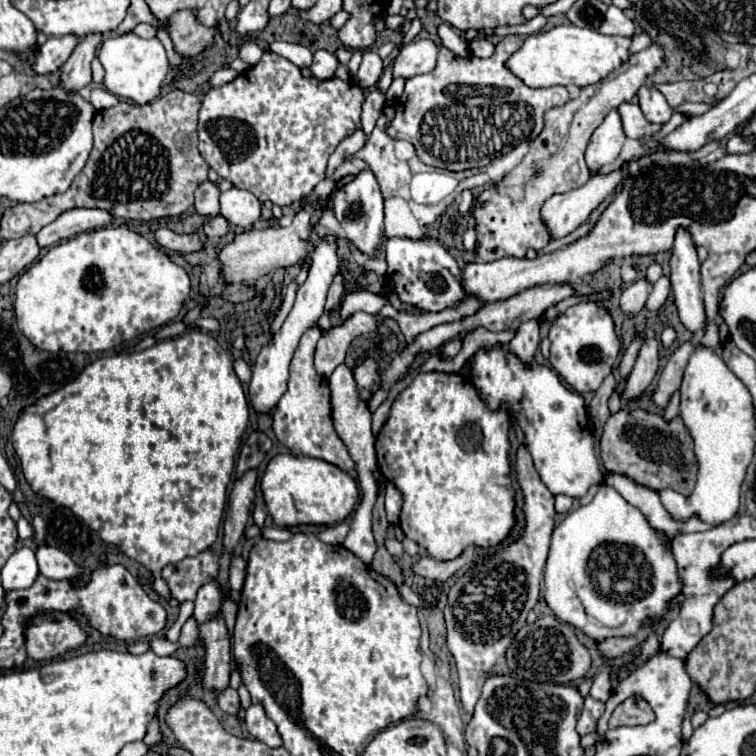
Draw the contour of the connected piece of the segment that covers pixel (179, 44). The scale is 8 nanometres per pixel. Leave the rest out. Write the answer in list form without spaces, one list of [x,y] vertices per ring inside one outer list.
[[[193,10],[175,12],[173,18],[169,20],[167,28],[169,28],[169,36],[175,44],[175,50],[187,58],[201,54],[213,42],[213,36],[217,32],[217,28],[207,28],[207,26],[199,24]]]

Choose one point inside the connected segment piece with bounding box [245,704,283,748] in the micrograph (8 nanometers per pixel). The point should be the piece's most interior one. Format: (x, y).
(259, 727)

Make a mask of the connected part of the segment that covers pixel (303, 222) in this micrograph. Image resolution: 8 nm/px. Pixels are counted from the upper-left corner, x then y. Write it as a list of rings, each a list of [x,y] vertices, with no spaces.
[[[307,204],[301,208],[293,222],[285,228],[265,228],[265,230],[249,230],[243,234],[237,234],[227,246],[219,252],[219,268],[227,284],[245,284],[251,280],[261,278],[263,274],[277,270],[277,268],[289,268],[293,264],[301,264],[303,258],[311,258],[313,246],[307,242],[307,236],[311,232],[311,218],[321,216],[323,210],[315,208],[313,204]]]

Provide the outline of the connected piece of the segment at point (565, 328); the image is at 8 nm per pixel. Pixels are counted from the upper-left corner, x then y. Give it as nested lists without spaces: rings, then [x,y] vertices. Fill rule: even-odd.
[[[579,302],[557,316],[549,328],[549,340],[551,366],[567,380],[573,390],[581,394],[599,388],[603,378],[611,374],[611,366],[621,350],[621,342],[613,330],[613,318],[603,306],[595,302]]]

